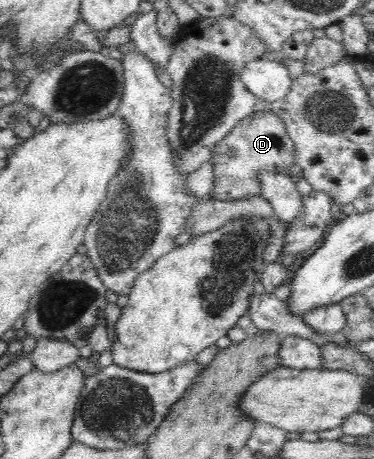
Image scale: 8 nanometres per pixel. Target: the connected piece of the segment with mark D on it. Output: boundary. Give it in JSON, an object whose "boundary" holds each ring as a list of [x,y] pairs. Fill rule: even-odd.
{"boundary":[[[269,110],[246,116],[211,151],[215,179],[208,198],[221,201],[260,195],[255,178],[258,170],[283,172],[294,166],[294,143],[286,133],[284,122]]]}

